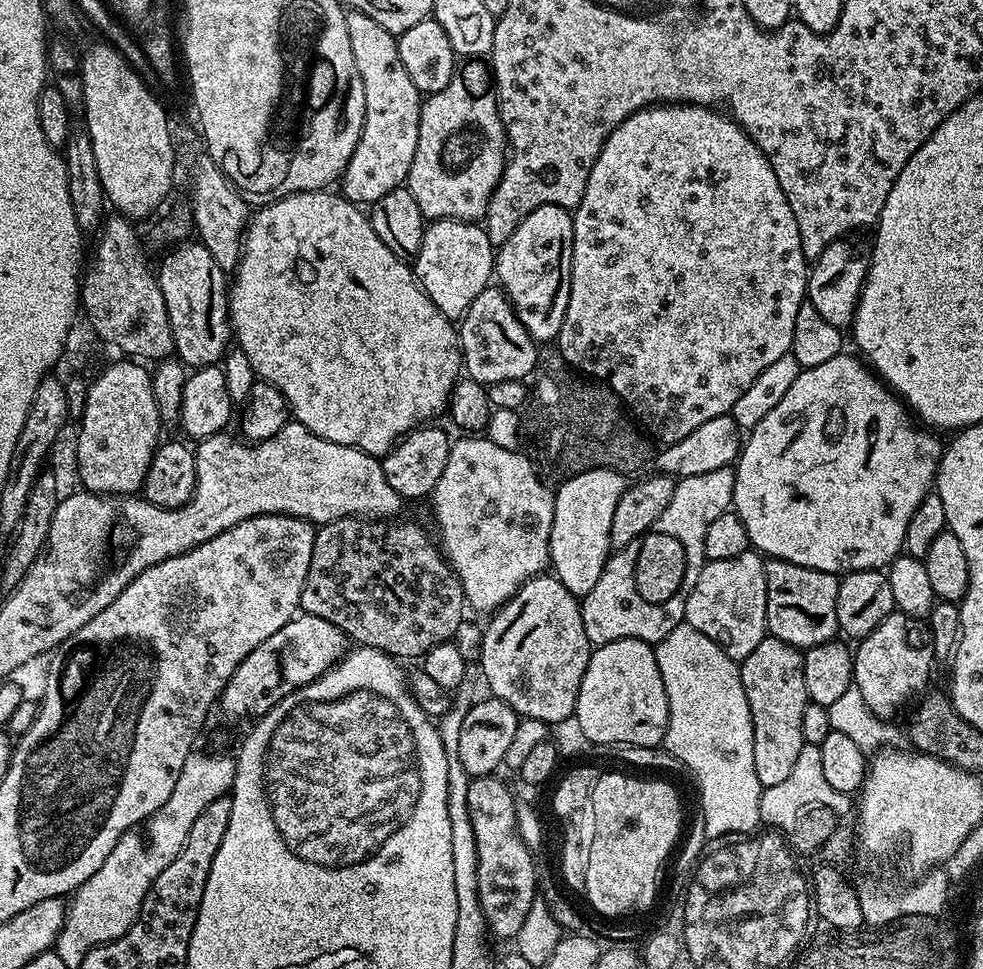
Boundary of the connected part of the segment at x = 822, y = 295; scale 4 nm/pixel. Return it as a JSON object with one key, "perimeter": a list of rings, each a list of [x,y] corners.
{"perimeter":[[[845,238],[830,242],[830,246],[826,246],[826,250],[822,250],[820,257],[811,261],[808,274],[807,303],[812,304],[814,310],[818,310],[818,314],[822,314],[822,318],[826,318],[826,322],[830,322],[830,326],[841,330],[847,329],[851,325],[852,319],[856,316],[856,307],[860,301],[860,291],[868,273],[870,259],[869,245],[867,243],[863,244],[860,240],[852,239],[856,238]]]}

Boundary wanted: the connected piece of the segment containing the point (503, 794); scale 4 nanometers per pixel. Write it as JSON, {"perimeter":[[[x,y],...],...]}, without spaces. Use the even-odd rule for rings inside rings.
{"perimeter":[[[499,775],[473,776],[468,781],[468,809],[478,846],[478,898],[489,933],[500,940],[511,941],[522,930],[530,906],[538,900],[538,875],[532,861],[533,849],[520,837],[516,827],[517,799],[499,780]]]}

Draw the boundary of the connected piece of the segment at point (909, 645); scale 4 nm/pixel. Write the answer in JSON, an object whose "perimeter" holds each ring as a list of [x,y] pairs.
{"perimeter":[[[893,610],[871,634],[855,645],[854,684],[862,692],[866,705],[874,715],[881,718],[892,718],[892,715],[907,700],[914,699],[913,701],[915,701],[924,692],[922,690],[932,676],[932,664],[934,665],[935,660],[936,648],[932,644],[932,634],[927,623],[921,622],[917,617],[908,616],[905,612]]]}

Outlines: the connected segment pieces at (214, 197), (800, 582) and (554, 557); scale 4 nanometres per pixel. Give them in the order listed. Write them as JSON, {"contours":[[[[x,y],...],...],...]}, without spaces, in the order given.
{"contours":[[[[207,154],[193,162],[192,168],[196,177],[192,180],[192,208],[190,220],[194,225],[194,232],[198,235],[199,243],[210,250],[210,258],[218,262],[218,266],[225,274],[235,273],[236,265],[240,262],[240,254],[244,247],[244,234],[250,219],[250,207],[245,193],[241,192]]],[[[765,559],[767,631],[801,650],[824,644],[837,635],[837,573],[798,566],[785,560]]],[[[595,468],[586,470],[577,476],[567,477],[554,495],[554,522],[550,526],[550,546],[548,558],[551,571],[570,590],[573,596],[583,598],[587,592],[594,590],[598,578],[602,578],[604,564],[610,555],[612,543],[610,542],[610,522],[614,522],[614,509],[618,506],[618,498],[627,490],[630,480],[625,473],[615,472],[609,468]]]]}

